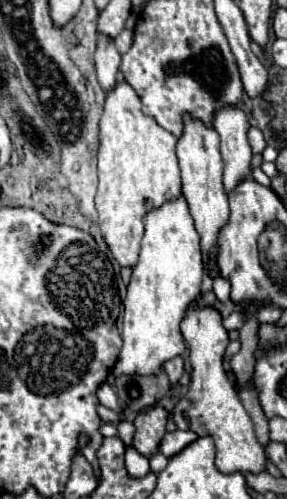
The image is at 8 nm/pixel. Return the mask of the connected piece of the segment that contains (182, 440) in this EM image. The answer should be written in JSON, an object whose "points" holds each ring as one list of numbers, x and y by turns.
{"points":[[176,429,176,431,172,431,172,433,166,431,164,437,162,437,162,443,160,443,158,451,164,453,166,457,172,457,172,455,176,455,178,451,182,451,188,443,192,443,196,437,198,437,198,435,196,435,194,431,180,431,180,429]]}

